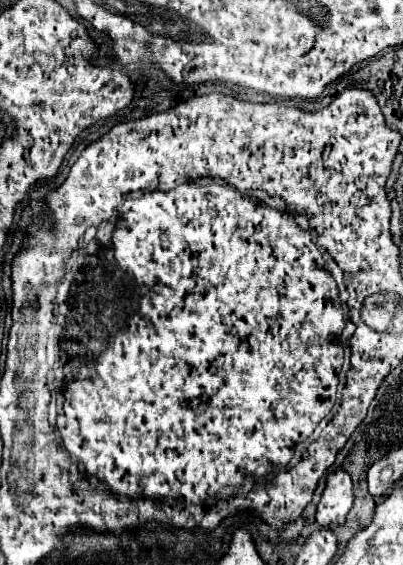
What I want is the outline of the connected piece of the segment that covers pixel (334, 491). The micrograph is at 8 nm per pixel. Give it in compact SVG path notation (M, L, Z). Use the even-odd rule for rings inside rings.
M339 469L327 475L325 491L317 505L317 523L321 527L343 525L353 505L353 485L347 471Z

